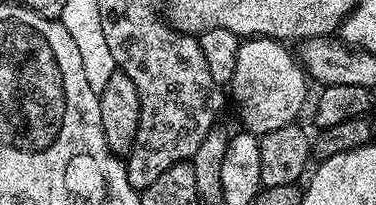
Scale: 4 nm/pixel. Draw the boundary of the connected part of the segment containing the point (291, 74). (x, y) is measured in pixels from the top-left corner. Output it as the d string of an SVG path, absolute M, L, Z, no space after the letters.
M251 37L242 40L239 47L239 56L235 59L235 75L231 82L233 97L241 108L245 117L281 117L277 119L297 119L301 108L305 105L305 97L301 94L301 88L307 82L307 74L302 68L302 63L296 56L288 53L282 42L271 37Z

